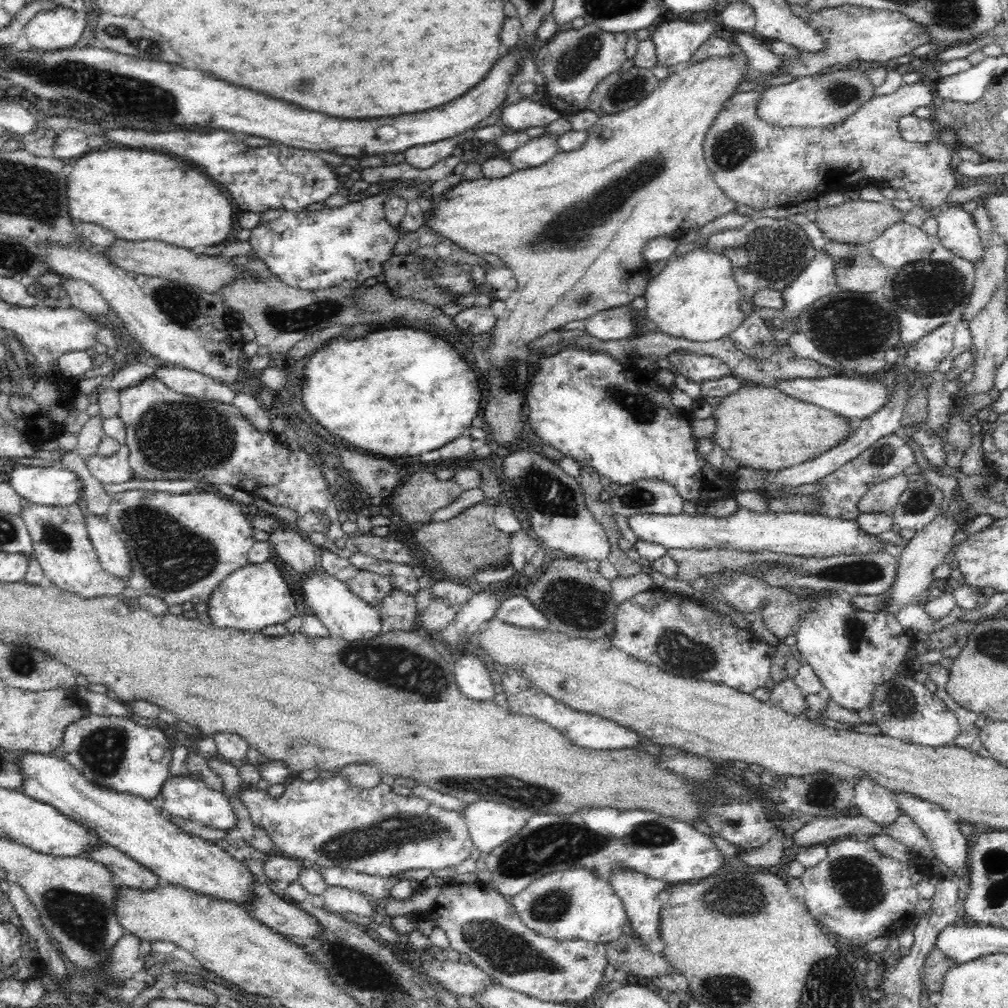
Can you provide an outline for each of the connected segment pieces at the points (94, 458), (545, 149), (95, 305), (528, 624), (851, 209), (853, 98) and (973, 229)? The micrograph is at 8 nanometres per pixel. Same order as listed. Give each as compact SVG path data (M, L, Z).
M120 444L118 452L114 455L105 457L94 454L84 460L88 468L87 473L103 484L122 484L133 476L127 444Z
M546 131L540 138L530 138L510 154L509 162L515 171L532 169L551 160L559 151L558 139Z
M68 278L62 282L62 286L68 291L72 306L92 316L99 316L108 312L108 303L105 298L86 282L74 278Z
M514 593L506 598L495 610L495 618L518 628L550 631L546 616L524 594Z
M848 200L839 206L818 209L812 214L813 220L828 239L839 243L866 245L870 240L882 234L888 226L903 222L904 213L889 202L864 202L864 200Z
M835 67L826 74L815 74L807 77L797 77L787 84L768 87L761 91L758 115L764 122L774 122L776 126L825 127L828 124L840 124L848 116L852 116L865 102L872 98L874 86L866 74L866 68L844 69Z
M950 207L936 216L941 243L953 253L976 264L982 260L984 245L972 214Z

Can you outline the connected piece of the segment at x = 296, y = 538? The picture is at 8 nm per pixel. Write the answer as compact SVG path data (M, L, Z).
M282 527L278 532L270 533L268 541L280 558L283 558L294 570L305 575L312 569L319 568L318 553L320 549L299 529L290 527L287 530Z

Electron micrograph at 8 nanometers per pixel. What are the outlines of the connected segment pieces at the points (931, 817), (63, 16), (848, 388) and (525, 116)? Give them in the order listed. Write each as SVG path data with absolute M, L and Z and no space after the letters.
M897 794L898 807L901 813L912 817L914 822L924 831L924 834L930 839L935 857L945 864L949 870L956 875L965 887L968 882L968 840L966 835L962 834L959 827L959 821L953 820L950 815L940 808L937 804L920 800L911 794Z
M59 6L54 10L38 12L23 31L34 51L52 52L74 47L84 28L86 12Z
M831 372L820 378L793 378L779 380L775 387L784 394L790 394L794 398L803 399L804 402L814 402L816 406L836 412L840 417L848 417L852 420L864 420L876 414L885 405L886 399L891 395L891 387L876 380L863 380L855 376L848 378L841 374Z
M524 99L517 103L510 103L500 113L502 122L512 130L524 131L532 126L546 126L558 120L562 114L550 108L544 101Z

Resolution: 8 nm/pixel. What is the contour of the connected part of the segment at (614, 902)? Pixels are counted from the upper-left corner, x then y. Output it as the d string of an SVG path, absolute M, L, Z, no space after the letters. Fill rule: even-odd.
M584 866L552 871L536 878L520 894L510 898L510 902L528 928L559 940L580 939L603 946L622 934L627 920L622 899L616 895L610 881Z

